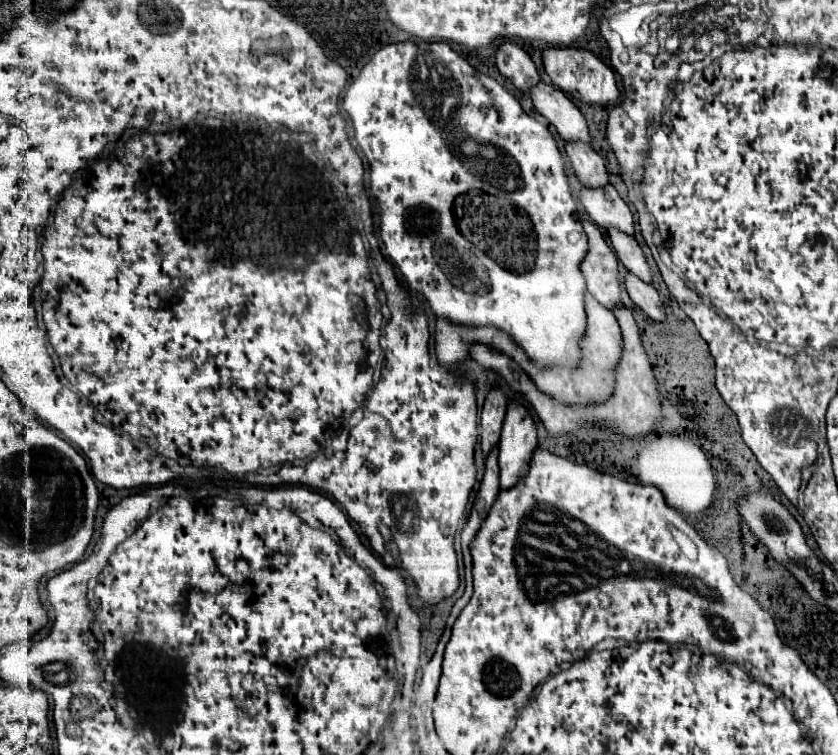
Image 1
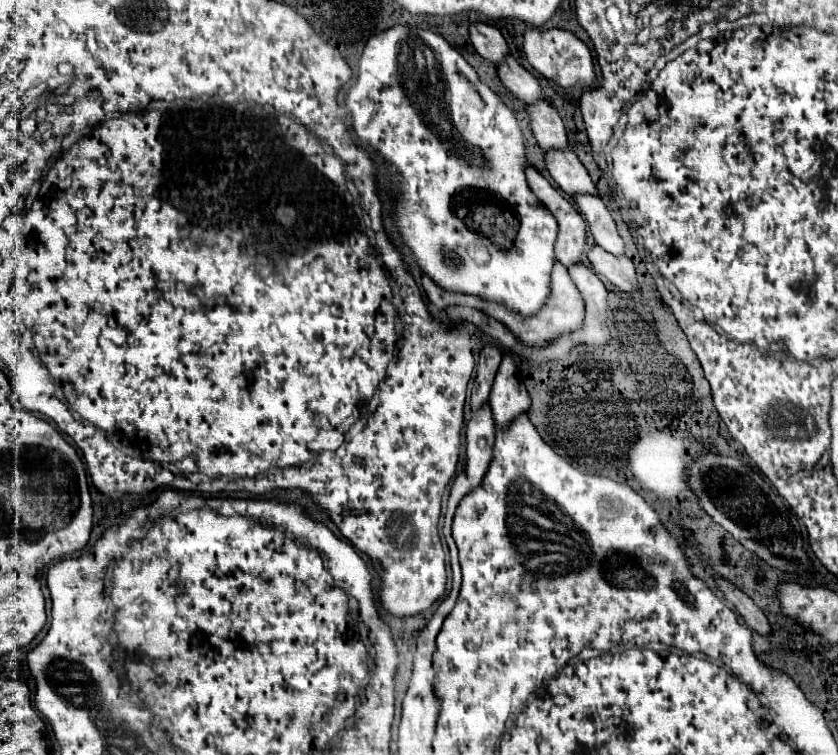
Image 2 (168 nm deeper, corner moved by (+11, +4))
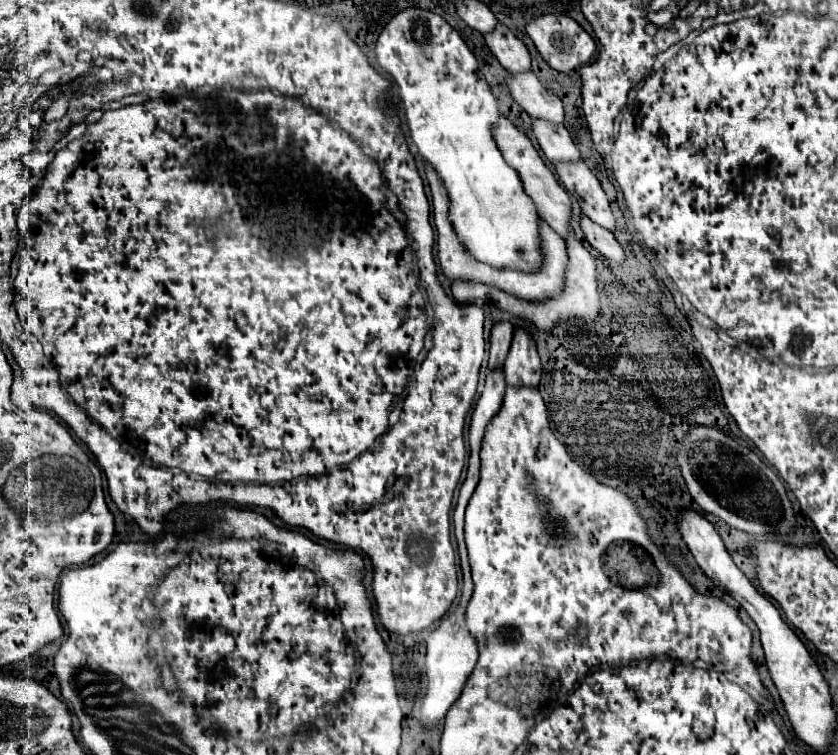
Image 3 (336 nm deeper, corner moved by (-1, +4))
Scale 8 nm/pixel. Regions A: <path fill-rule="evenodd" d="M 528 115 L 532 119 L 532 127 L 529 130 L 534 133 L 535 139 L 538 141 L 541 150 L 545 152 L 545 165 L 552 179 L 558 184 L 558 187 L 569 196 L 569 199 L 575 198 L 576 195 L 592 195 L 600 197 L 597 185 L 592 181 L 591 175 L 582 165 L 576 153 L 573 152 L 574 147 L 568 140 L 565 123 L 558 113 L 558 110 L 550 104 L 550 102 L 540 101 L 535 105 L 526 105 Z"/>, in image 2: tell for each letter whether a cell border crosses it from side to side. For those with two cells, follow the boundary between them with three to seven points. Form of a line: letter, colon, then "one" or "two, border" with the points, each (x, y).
A: two, border (572, 151), (549, 150), (545, 152)

